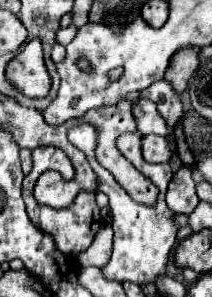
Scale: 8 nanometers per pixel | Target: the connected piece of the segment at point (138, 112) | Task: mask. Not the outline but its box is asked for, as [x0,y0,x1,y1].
[132,97,168,135]

